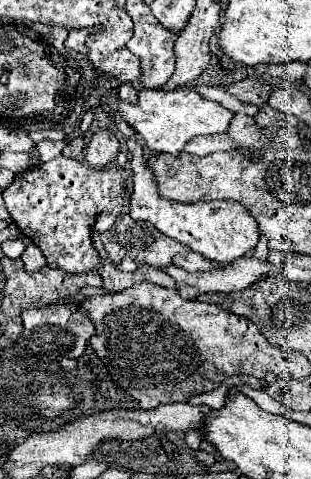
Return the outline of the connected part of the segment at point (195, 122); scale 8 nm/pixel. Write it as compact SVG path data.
M187 86L175 90L139 90L139 100L135 104L121 100L117 106L117 114L143 138L145 148L151 148L155 152L167 152L173 156L181 154L183 146L195 136L225 132L233 118L233 112L229 112L217 102L203 98L195 88Z

